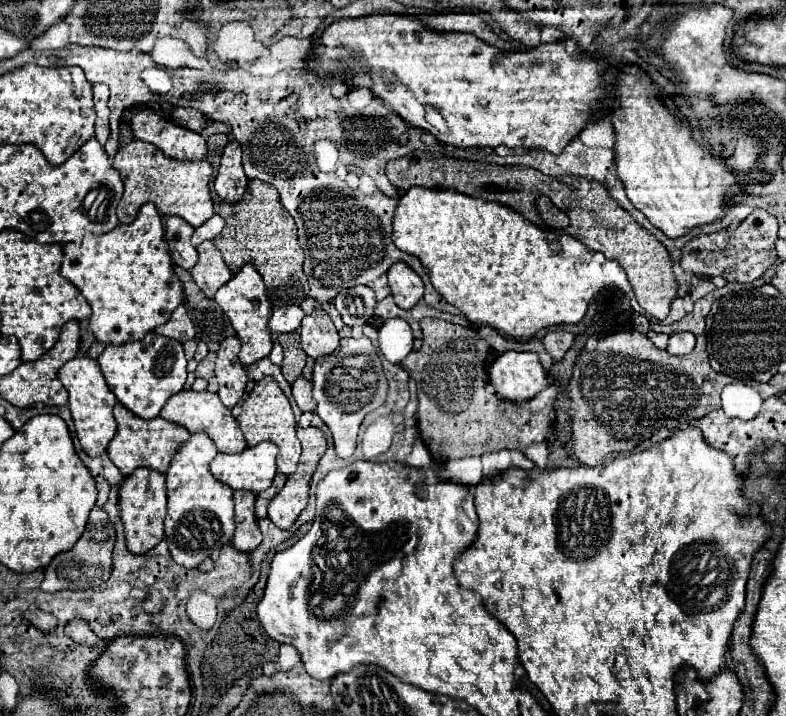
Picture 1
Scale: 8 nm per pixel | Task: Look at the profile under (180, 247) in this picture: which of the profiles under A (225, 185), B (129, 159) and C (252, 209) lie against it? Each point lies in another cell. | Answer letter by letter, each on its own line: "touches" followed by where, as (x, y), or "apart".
A: apart
B: touches (180, 218)
C: apart

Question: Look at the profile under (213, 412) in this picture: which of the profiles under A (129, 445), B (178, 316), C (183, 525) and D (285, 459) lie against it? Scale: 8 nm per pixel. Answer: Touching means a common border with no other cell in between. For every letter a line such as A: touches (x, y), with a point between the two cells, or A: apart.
A: touches (175, 423)
B: apart
C: touches (209, 437)
D: touches (241, 431)

